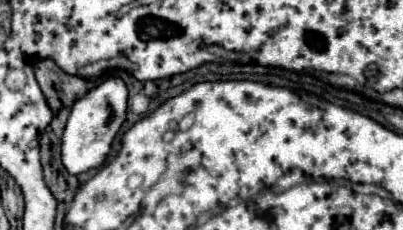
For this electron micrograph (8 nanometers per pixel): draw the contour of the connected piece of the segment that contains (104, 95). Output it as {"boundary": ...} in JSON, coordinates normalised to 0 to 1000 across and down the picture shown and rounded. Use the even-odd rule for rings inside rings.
{"boundary":[[[273,330],[238,374],[243,391],[213,400],[174,470],[174,504],[154,583],[154,704],[174,757],[199,757],[223,730],[243,730],[278,643],[278,609],[313,522],[318,391],[303,339]],[[303,383],[303,391],[298,391]]]}

